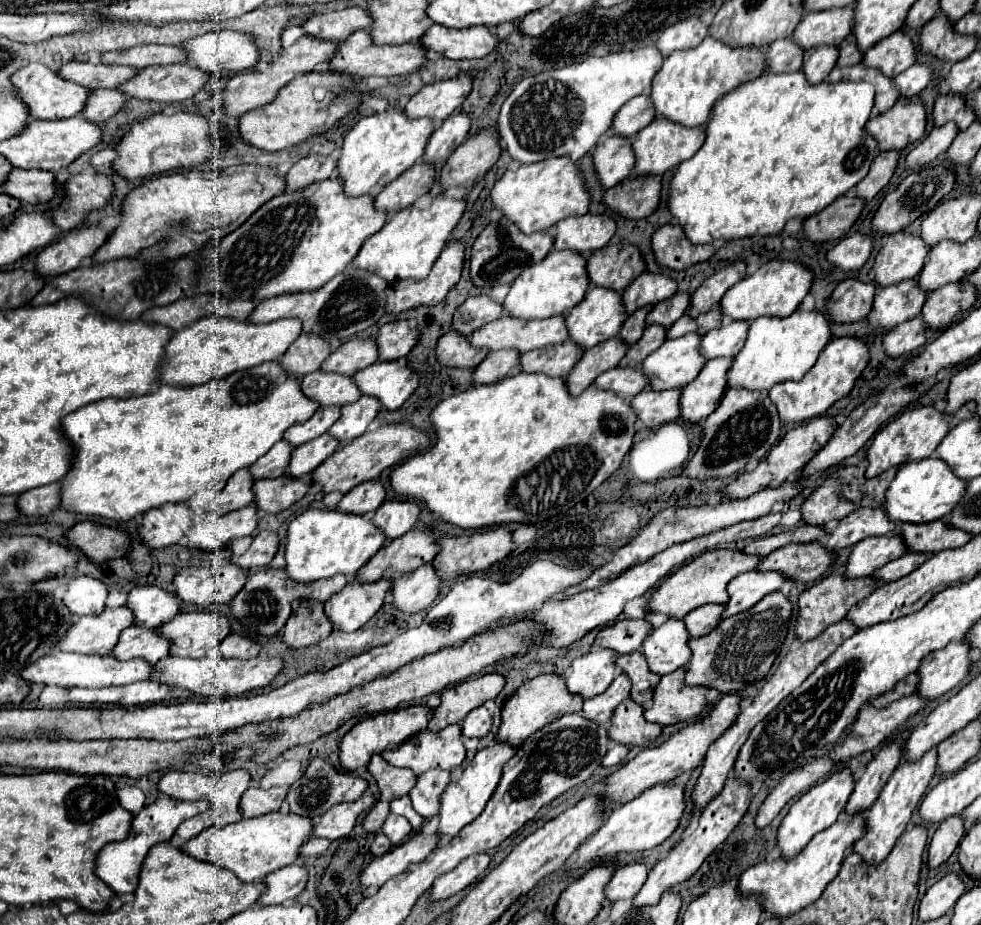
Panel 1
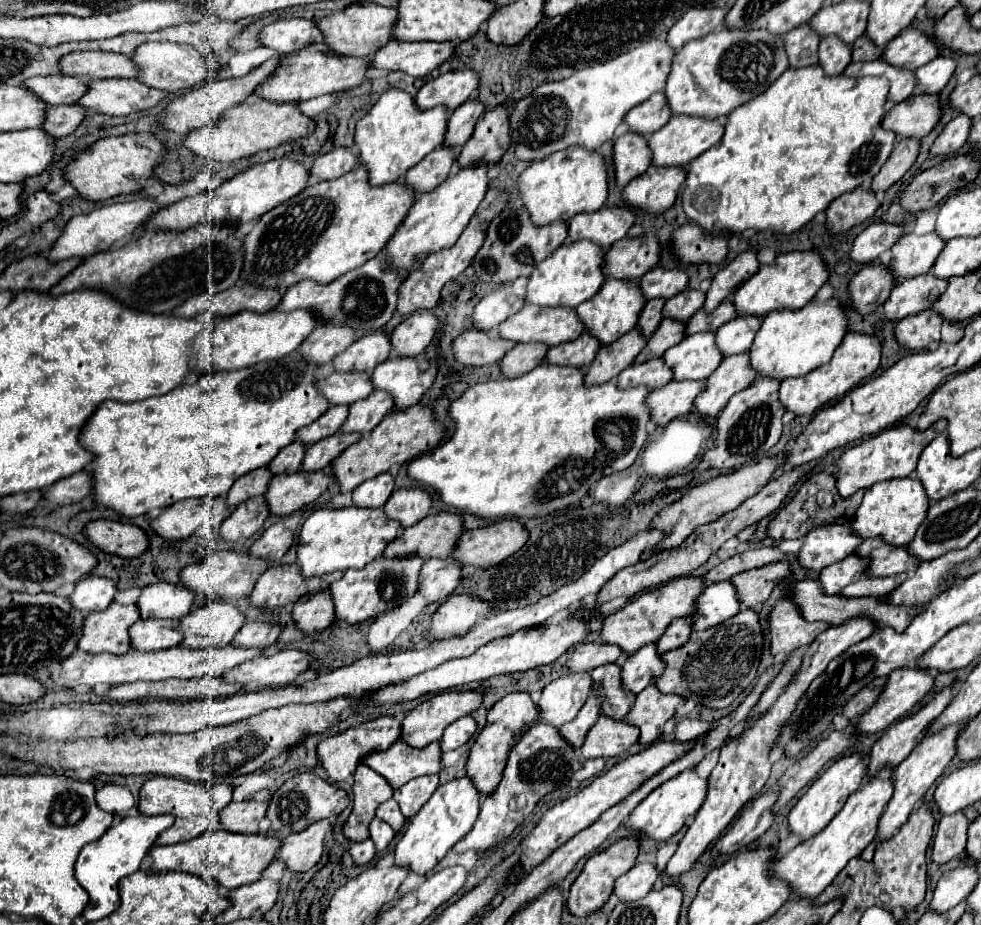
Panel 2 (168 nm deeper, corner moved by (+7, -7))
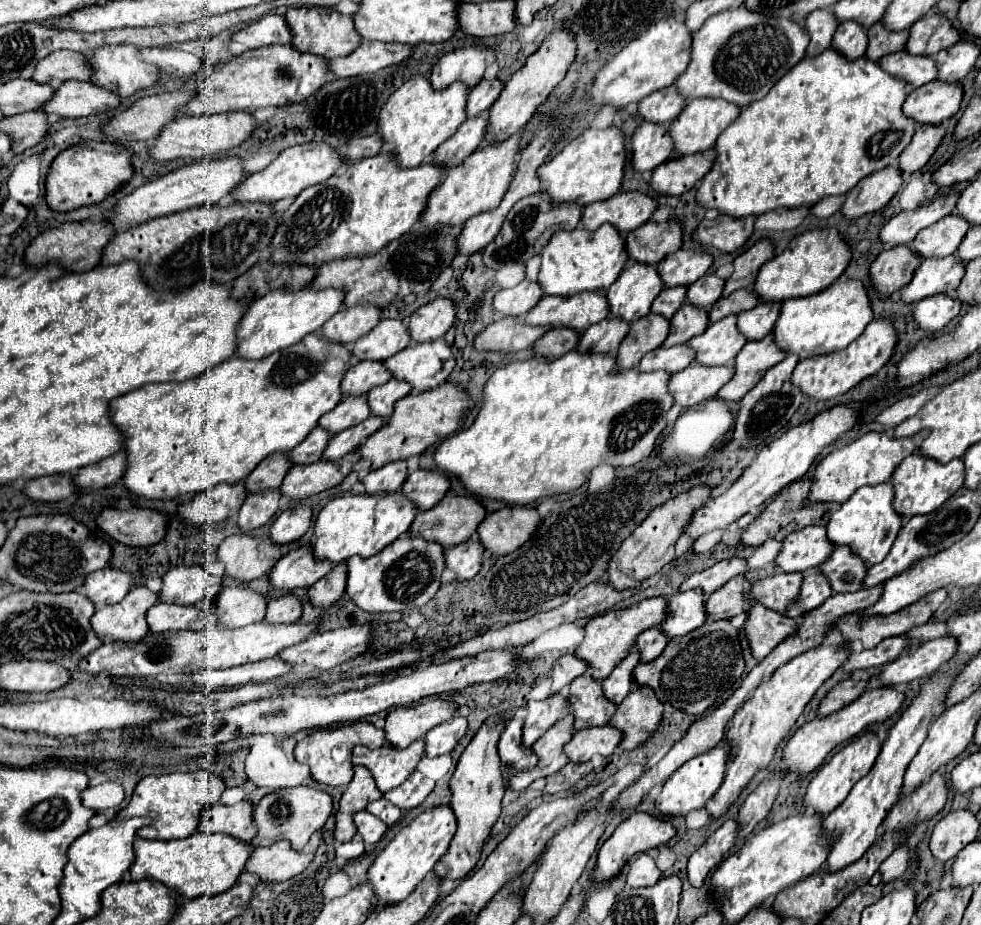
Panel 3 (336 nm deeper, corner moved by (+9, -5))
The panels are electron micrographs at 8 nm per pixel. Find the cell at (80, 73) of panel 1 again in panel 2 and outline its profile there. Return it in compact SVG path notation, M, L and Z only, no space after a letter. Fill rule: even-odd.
M67 75L31 77L23 83L23 87L31 89L47 105L73 105L87 91L87 83L83 79ZM71 93L81 93L81 95L71 95Z

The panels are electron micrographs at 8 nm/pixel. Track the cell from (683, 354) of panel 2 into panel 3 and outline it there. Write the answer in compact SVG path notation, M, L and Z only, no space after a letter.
M735 315L719 319L717 323L709 325L701 335L695 335L687 341L689 349L695 351L695 363L703 367L733 363L737 351L745 343L745 337L735 327Z

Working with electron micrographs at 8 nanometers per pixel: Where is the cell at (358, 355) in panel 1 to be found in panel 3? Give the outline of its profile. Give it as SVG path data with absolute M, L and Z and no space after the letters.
M383 319L369 331L365 337L361 337L353 345L353 357L357 361L383 361L395 353L399 353L403 347L411 343L407 335L407 327L403 321L397 319Z

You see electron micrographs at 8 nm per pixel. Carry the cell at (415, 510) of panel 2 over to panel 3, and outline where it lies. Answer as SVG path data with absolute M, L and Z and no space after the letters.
M417 469L403 483L403 495L415 503L419 511L435 507L449 489L449 479L441 471Z

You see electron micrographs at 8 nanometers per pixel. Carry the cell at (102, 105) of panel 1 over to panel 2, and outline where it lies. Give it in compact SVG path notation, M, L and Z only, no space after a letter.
M59 105L47 109L47 119L43 123L43 129L51 133L51 137L59 139L65 135L71 135L77 125L83 121L85 111L79 105Z

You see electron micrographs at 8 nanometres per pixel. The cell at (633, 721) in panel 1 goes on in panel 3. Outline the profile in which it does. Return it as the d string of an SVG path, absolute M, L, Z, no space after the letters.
M603 725L603 727L587 727L573 733L573 739L565 745L565 751L573 763L585 763L593 755L611 755L617 745L623 741L623 731Z

